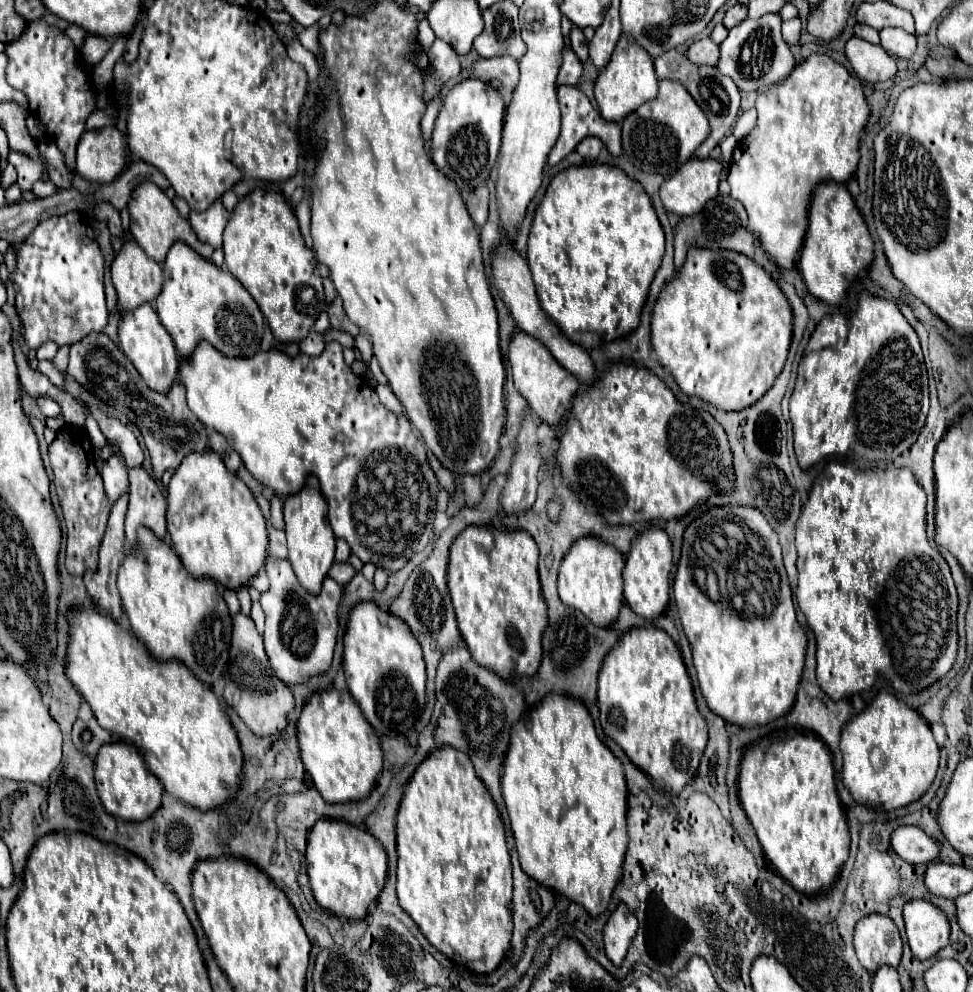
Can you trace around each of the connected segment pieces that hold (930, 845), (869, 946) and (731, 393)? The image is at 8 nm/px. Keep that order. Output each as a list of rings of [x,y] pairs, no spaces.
[[[904,825],[892,831],[890,845],[908,863],[930,863],[938,855],[938,845],[920,827]]]
[[[880,913],[862,917],[854,927],[854,949],[858,961],[870,973],[878,971],[882,965],[898,967],[902,957],[902,941],[894,921]]]
[[[690,247],[684,267],[676,273],[676,277],[672,281],[668,281],[664,285],[664,289],[660,291],[658,301],[654,305],[654,311],[652,311],[652,349],[658,357],[658,363],[664,365],[672,373],[672,377],[676,379],[678,387],[684,393],[696,395],[720,411],[742,411],[742,409],[754,405],[758,399],[762,399],[762,395],[766,395],[766,391],[770,391],[770,387],[774,387],[778,375],[784,369],[786,359],[788,359],[788,351],[790,351],[790,343],[792,343],[792,309],[788,305],[786,295],[782,293],[778,283],[760,265],[756,265],[750,257],[746,257],[738,251],[726,251],[726,249],[710,251],[710,249]]]

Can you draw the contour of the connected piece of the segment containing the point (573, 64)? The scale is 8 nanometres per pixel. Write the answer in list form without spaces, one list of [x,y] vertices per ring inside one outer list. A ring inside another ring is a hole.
[[[570,47],[562,49],[562,67],[558,71],[558,85],[576,85],[582,75],[582,63]]]

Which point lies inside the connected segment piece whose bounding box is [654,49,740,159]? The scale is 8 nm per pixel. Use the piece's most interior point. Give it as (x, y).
(719, 98)

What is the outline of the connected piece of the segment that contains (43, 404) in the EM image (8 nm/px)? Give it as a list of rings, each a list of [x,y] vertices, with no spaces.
[[[40,399],[38,405],[40,405],[40,411],[44,417],[58,417],[60,415],[60,405],[52,399]]]

